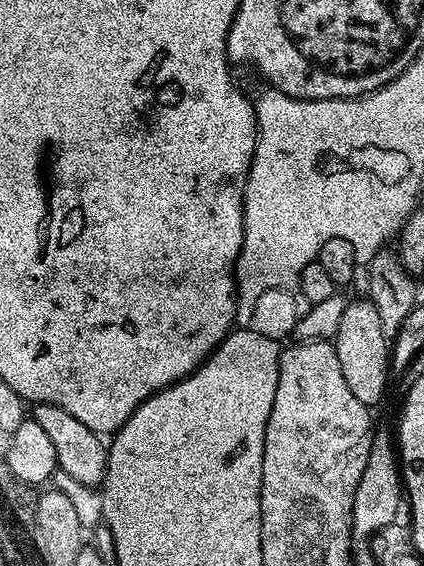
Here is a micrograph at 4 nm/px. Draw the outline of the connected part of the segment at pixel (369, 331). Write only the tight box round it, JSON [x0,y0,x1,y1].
[334,297,389,409]

